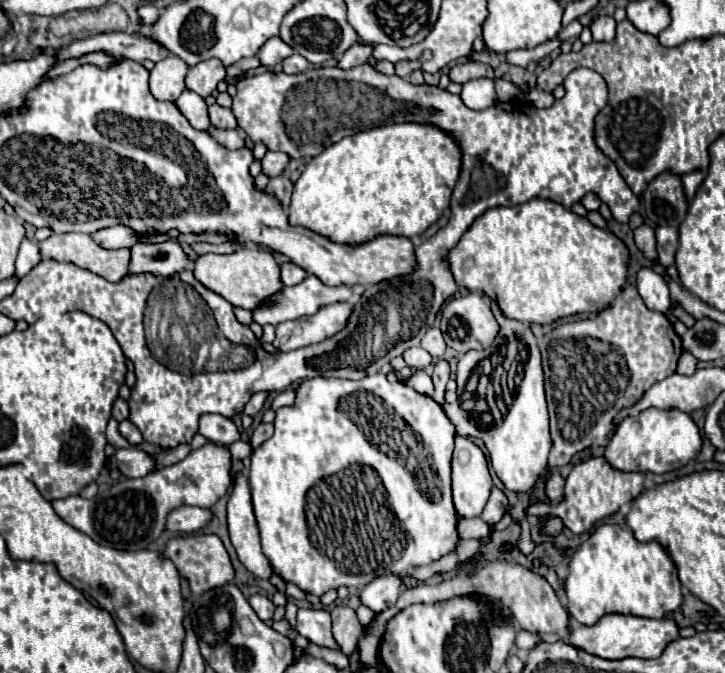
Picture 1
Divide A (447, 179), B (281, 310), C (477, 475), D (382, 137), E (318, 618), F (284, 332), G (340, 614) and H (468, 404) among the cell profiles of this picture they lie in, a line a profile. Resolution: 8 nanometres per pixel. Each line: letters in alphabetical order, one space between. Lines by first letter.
A D
B
C
E
F
G
H

